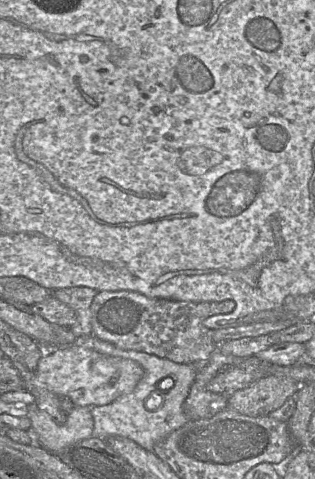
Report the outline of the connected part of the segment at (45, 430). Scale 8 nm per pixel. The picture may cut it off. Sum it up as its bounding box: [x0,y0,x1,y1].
[30,406,94,455]

